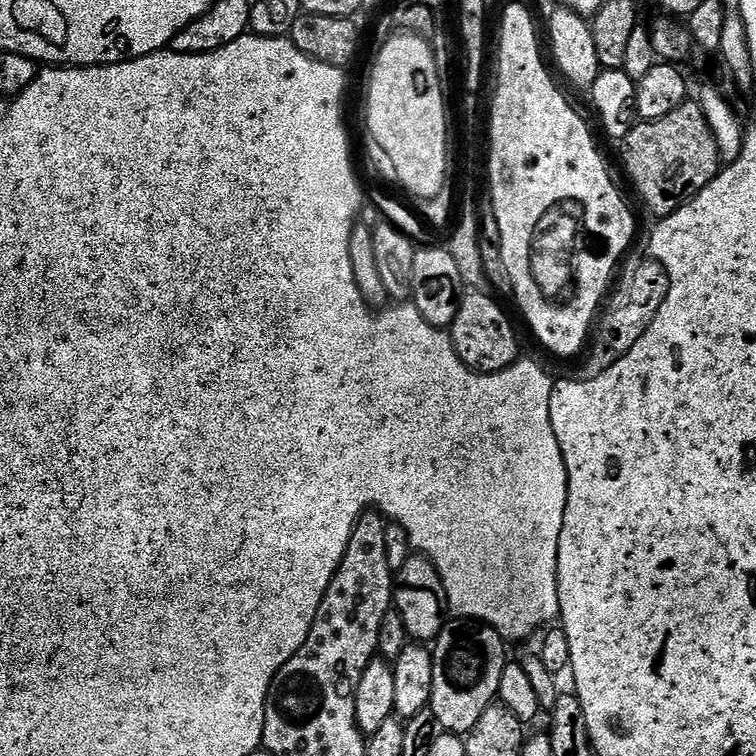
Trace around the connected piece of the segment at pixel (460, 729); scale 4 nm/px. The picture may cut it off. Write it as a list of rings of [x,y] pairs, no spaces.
[[[452,618],[444,624],[430,648],[434,666],[434,691],[430,707],[443,731],[457,734],[471,732],[483,712],[493,705],[506,665],[504,647],[504,637],[489,624],[467,618]]]

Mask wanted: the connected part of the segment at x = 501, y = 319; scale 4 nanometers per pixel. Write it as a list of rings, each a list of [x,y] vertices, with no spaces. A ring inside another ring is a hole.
[[[465,291],[459,297],[457,316],[450,327],[452,345],[456,347],[460,361],[474,372],[501,372],[504,368],[513,367],[521,355],[516,332],[507,314],[492,299],[486,293]]]

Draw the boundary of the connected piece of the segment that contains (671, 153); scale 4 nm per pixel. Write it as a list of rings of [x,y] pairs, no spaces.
[[[690,98],[685,100],[666,118],[633,123],[622,141],[624,168],[640,195],[640,200],[656,215],[669,216],[687,204],[720,173],[722,161],[708,129],[702,106]]]

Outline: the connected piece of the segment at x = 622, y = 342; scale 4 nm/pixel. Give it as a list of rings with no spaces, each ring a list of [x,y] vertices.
[[[651,256],[645,260],[638,260],[634,266],[623,272],[621,278],[617,279],[615,288],[605,305],[600,318],[601,326],[596,330],[598,348],[596,356],[599,359],[584,367],[576,376],[577,384],[580,386],[591,386],[592,379],[600,380],[602,374],[612,372],[610,366],[620,361],[626,354],[630,354],[637,344],[635,330],[629,328],[632,324],[640,324],[639,329],[644,331],[650,328],[650,324],[657,317],[658,310],[662,309],[666,302],[666,294],[672,293],[672,268],[668,269],[658,259]]]

